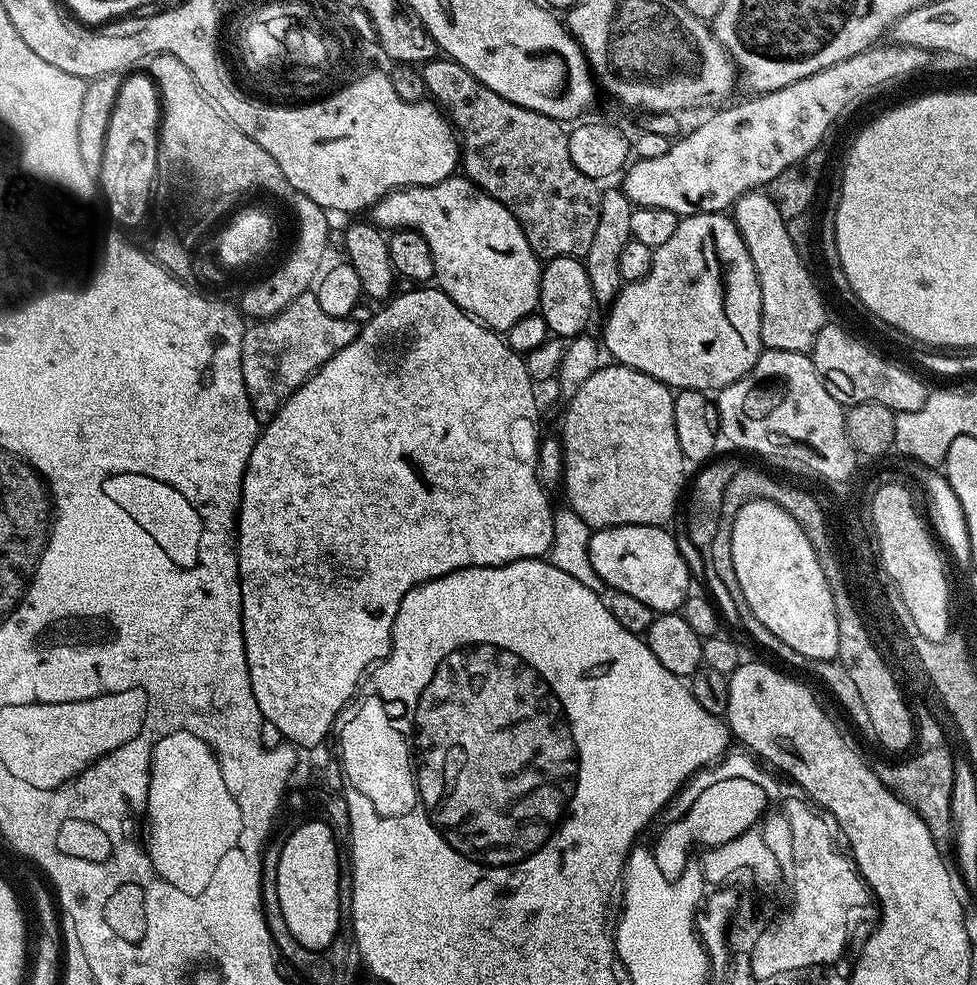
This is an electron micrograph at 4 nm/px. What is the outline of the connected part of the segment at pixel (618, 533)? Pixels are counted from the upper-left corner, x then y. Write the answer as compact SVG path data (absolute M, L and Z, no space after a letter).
M623 524L593 531L588 543L590 566L611 591L639 598L656 614L679 613L690 594L688 564L668 530L654 524Z

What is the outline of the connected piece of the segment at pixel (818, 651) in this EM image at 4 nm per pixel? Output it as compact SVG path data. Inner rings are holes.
M748 500L740 507L733 522L733 562L738 576L738 586L742 586L742 594L749 603L750 610L790 650L804 656L805 661L834 660L838 656L838 618L834 610L834 598L824 577L822 566L818 562L816 552L810 546L810 538L790 518L782 506L769 500Z

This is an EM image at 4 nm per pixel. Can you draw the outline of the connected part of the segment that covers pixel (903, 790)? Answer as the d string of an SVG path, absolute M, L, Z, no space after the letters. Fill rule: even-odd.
M939 746L928 751L917 751L913 760L904 760L901 764L888 764L879 769L878 775L888 789L895 792L901 800L905 800L916 811L918 818L926 822L926 830L930 830L930 838L941 846L953 843L956 830L955 820L951 816L951 791L954 787L954 757L946 754Z

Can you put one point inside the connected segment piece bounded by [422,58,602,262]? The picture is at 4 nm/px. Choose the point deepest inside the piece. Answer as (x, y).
(521, 158)

